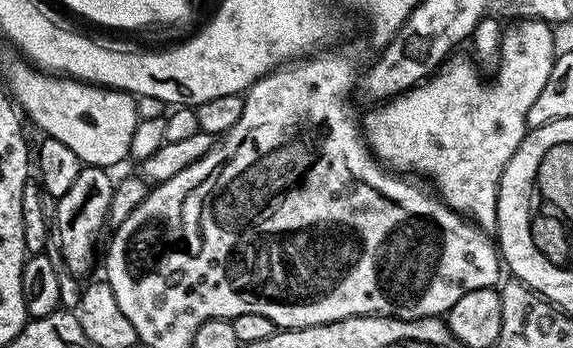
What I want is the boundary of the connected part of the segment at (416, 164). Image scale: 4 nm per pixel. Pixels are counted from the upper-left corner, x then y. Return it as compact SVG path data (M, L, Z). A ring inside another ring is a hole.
M526 18L514 21L510 26L513 27L510 30L508 27L501 36L497 75L490 86L481 79L480 72L476 70L478 67L472 61L469 63L465 58L453 56L420 85L378 105L374 109L377 111L363 122L363 137L373 151L373 157L382 166L393 172L414 170L415 173L430 178L436 197L456 214L468 218L478 230L486 232L496 231L501 177L511 156L515 156L519 144L525 138L527 111L531 104L535 104L539 92L543 92L543 84L547 84L547 76L551 76L555 57L554 27L550 23L543 22L540 18Z

